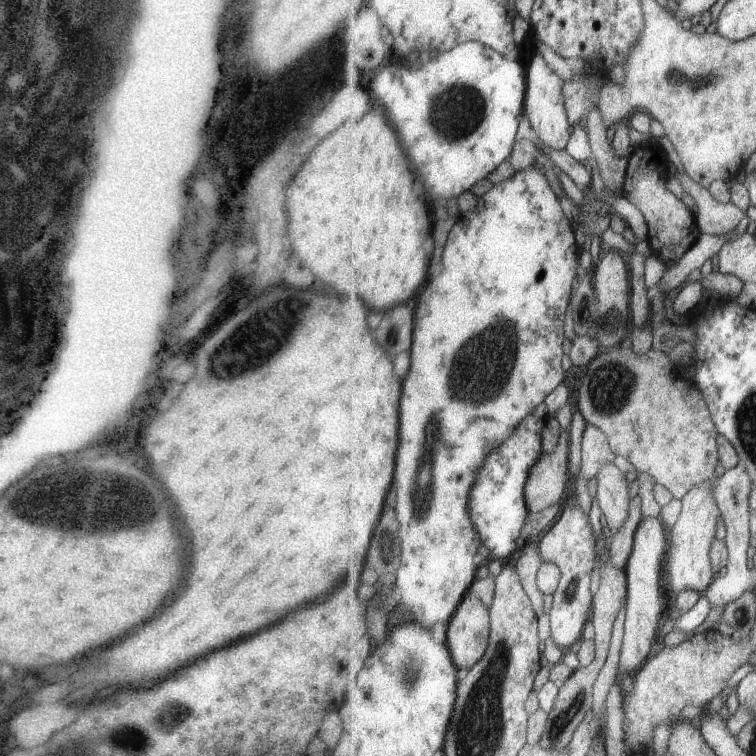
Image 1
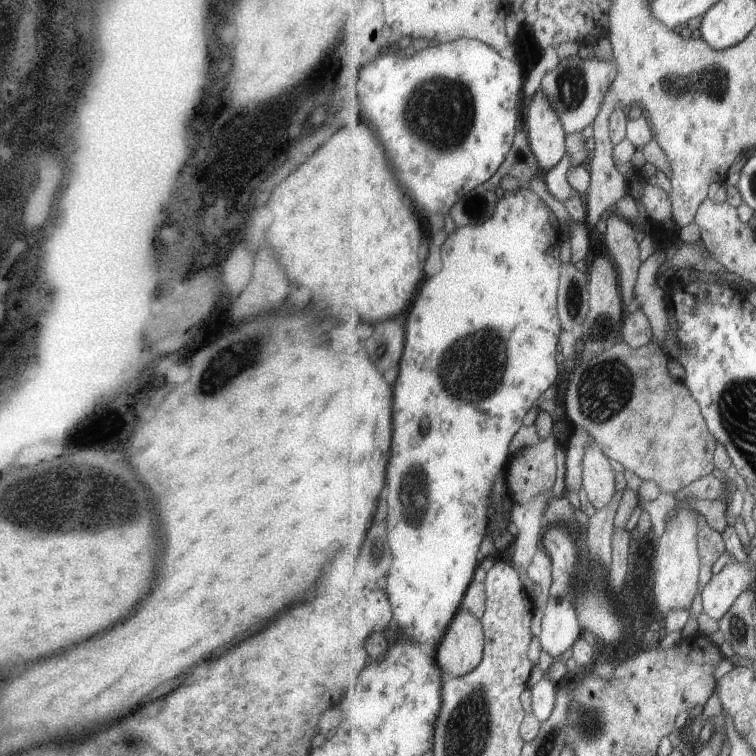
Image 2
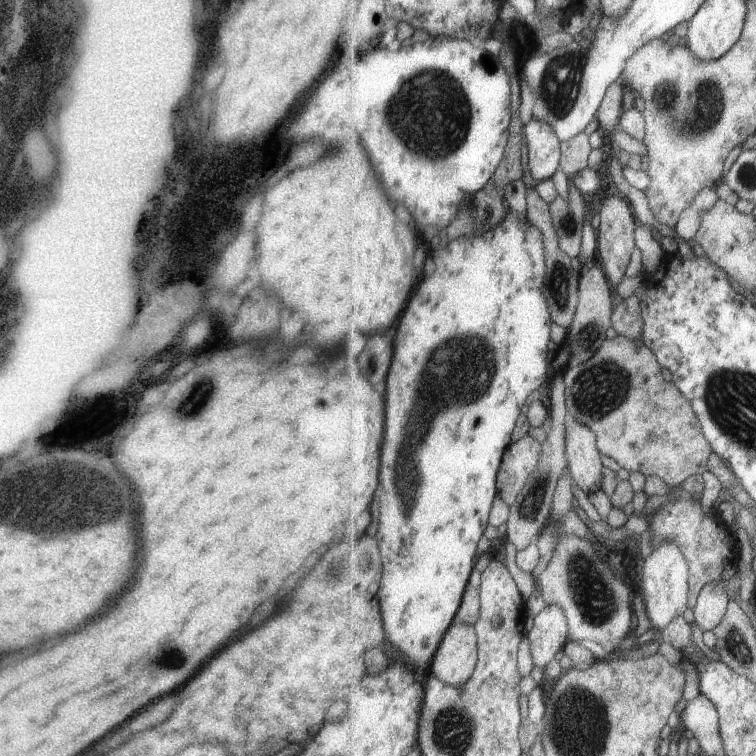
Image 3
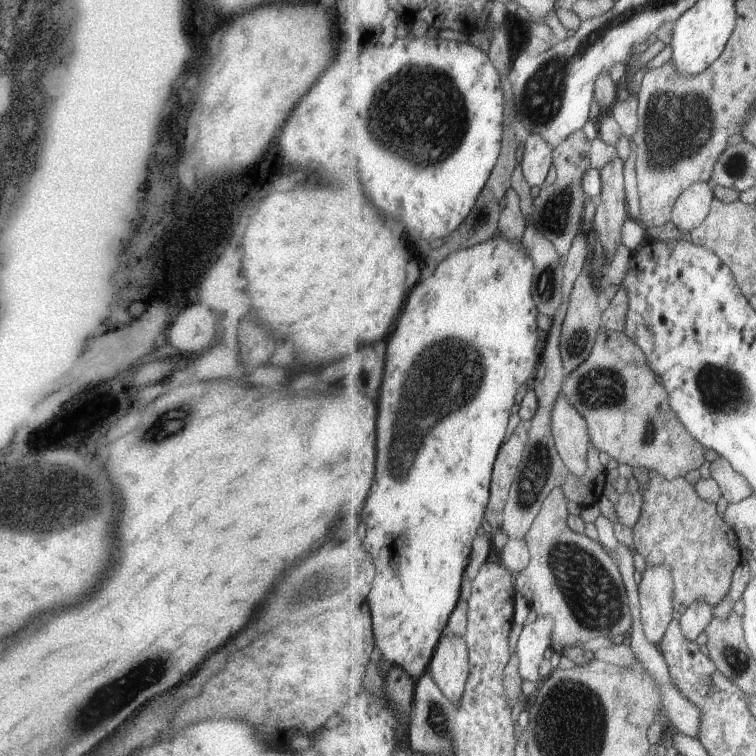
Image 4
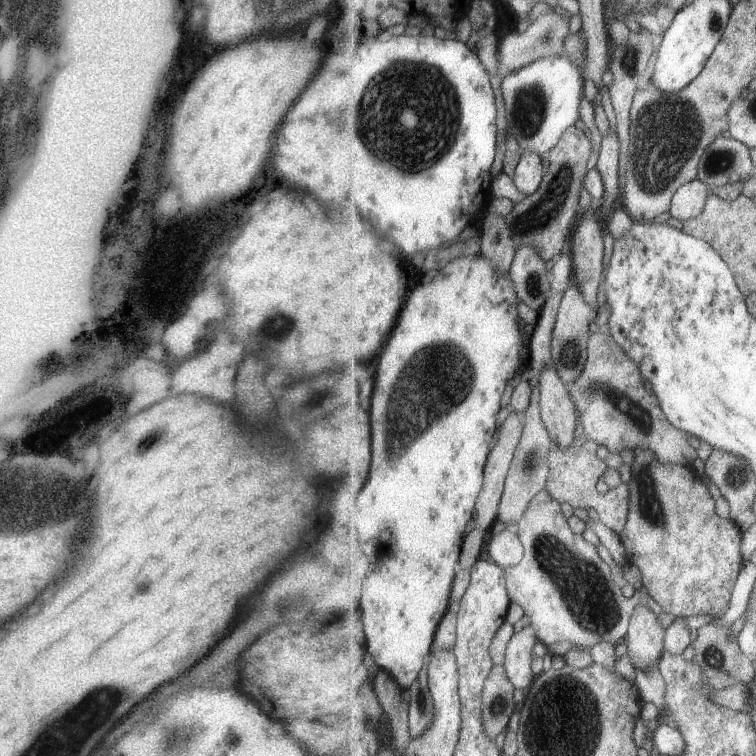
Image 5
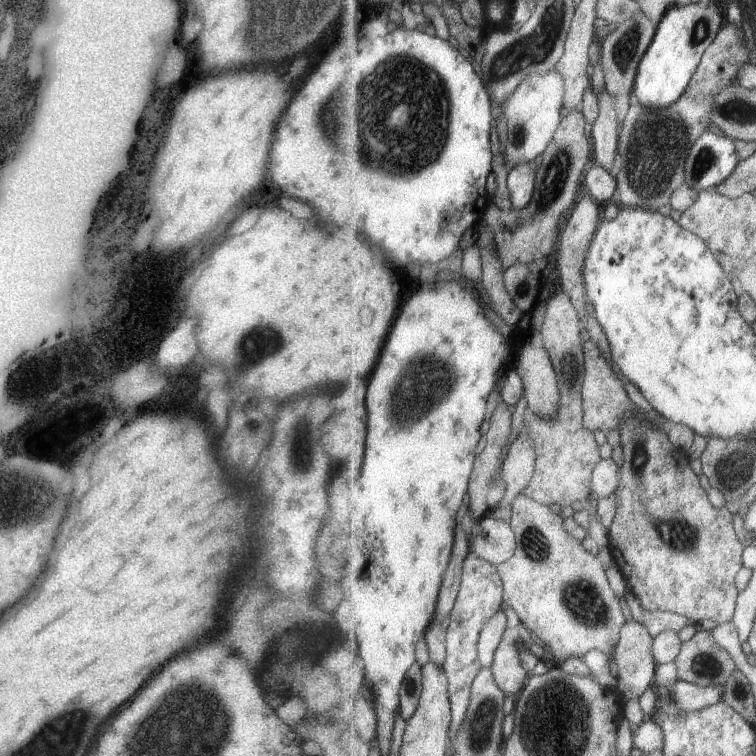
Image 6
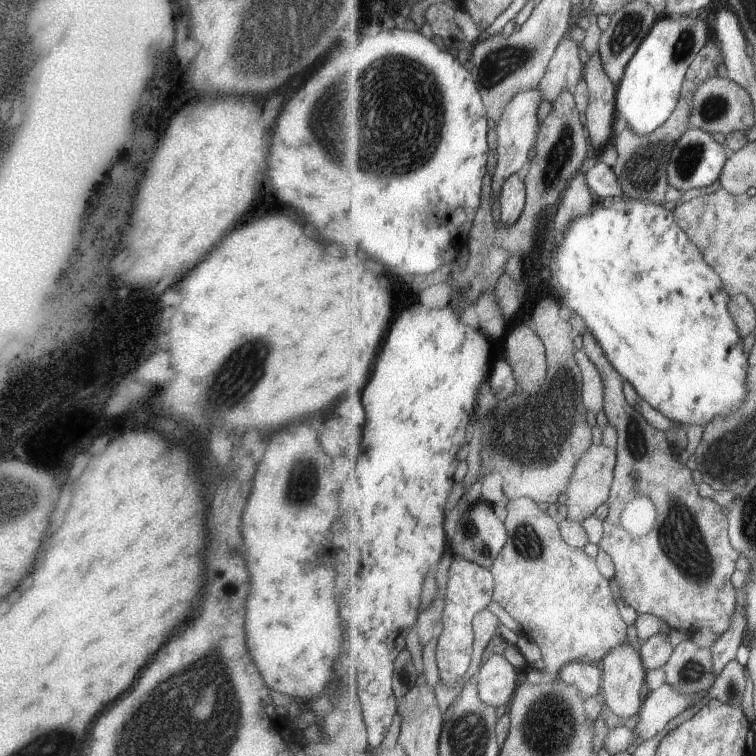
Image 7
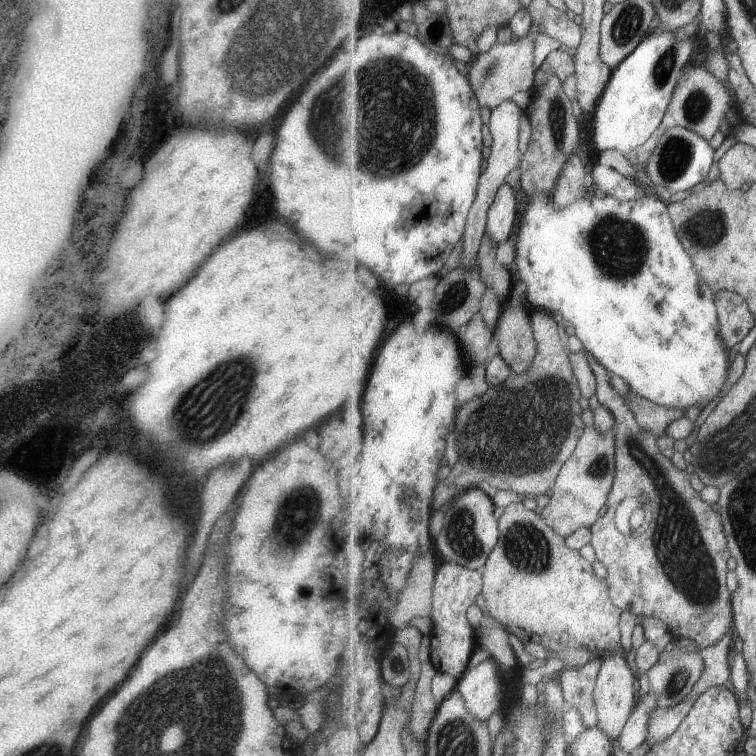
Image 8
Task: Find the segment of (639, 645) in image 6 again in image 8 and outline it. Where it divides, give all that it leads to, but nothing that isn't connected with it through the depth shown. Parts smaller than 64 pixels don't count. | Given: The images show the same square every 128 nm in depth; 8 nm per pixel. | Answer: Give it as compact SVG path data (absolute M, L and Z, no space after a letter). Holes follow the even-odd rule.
M609 652L603 656L603 659L603 666L597 679L597 688L595 688L595 702L597 702L599 712L599 724L597 724L597 727L603 730L609 738L617 738L623 728L627 726L631 714L633 714L638 705L638 694L635 691L635 679L637 680L638 677L629 668L624 652Z

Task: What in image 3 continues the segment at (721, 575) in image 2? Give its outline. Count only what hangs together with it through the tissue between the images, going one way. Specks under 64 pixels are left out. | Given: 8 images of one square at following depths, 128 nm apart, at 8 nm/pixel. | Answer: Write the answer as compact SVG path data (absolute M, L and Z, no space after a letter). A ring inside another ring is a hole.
M725 583L707 584L693 609L693 620L701 631L712 631L721 623L731 601L727 598Z

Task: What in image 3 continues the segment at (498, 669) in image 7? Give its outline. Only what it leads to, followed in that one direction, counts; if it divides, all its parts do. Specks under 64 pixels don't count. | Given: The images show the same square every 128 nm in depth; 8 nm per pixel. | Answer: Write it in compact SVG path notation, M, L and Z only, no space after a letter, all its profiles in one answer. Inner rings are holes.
M547 605L535 618L532 629L528 632L528 640L530 641L530 650L532 653L532 658L534 659L534 666L537 669L544 669L547 667L557 656L557 652L563 651L564 646L568 640L568 623L566 614L563 610L556 605Z

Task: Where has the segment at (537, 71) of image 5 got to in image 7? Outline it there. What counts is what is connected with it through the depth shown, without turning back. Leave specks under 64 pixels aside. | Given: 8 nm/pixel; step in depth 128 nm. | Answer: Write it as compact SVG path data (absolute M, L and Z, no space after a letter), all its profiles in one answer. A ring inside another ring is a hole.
M537 88L533 90L527 90L527 92L521 92L517 94L509 104L507 108L504 108L504 112L498 125L496 126L497 141L499 148L497 150L498 159L496 162L495 172L492 176L492 194L493 199L500 198L501 189L504 182L515 174L520 168L523 168L525 164L529 163L529 150L531 147L536 148L538 146L539 130L541 130L541 123L537 120L537 108L539 103L545 100L543 98L543 92Z

